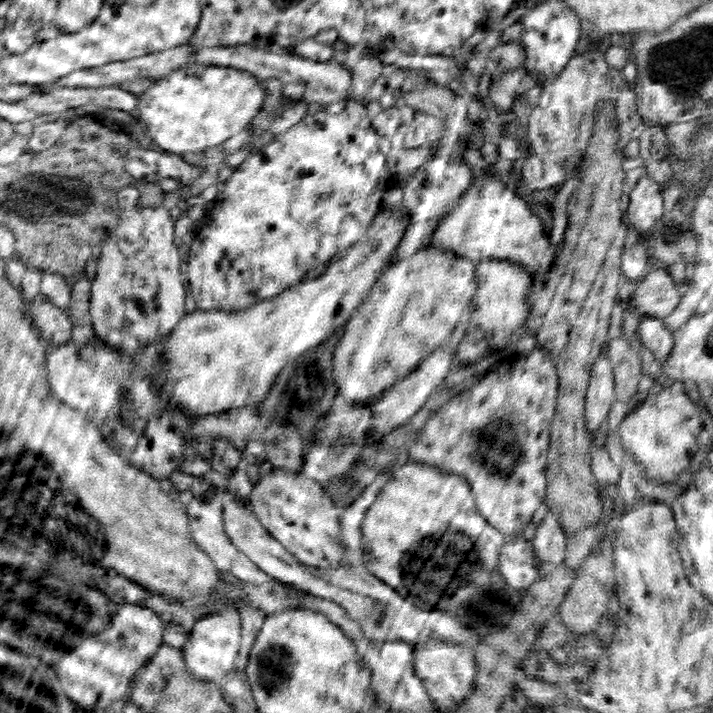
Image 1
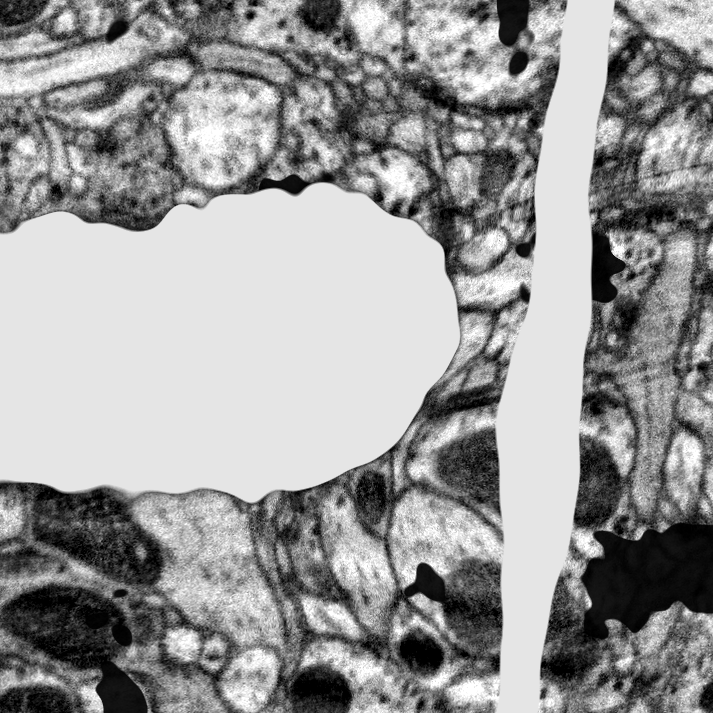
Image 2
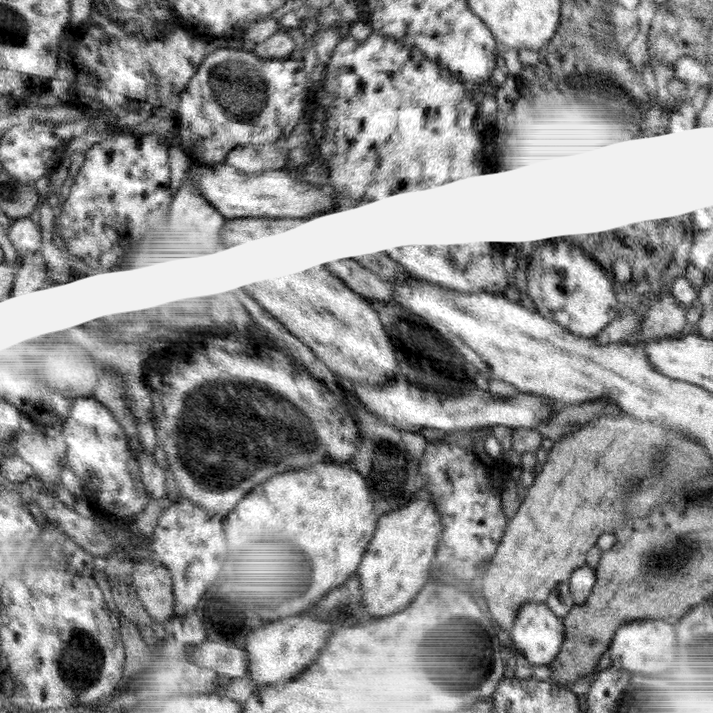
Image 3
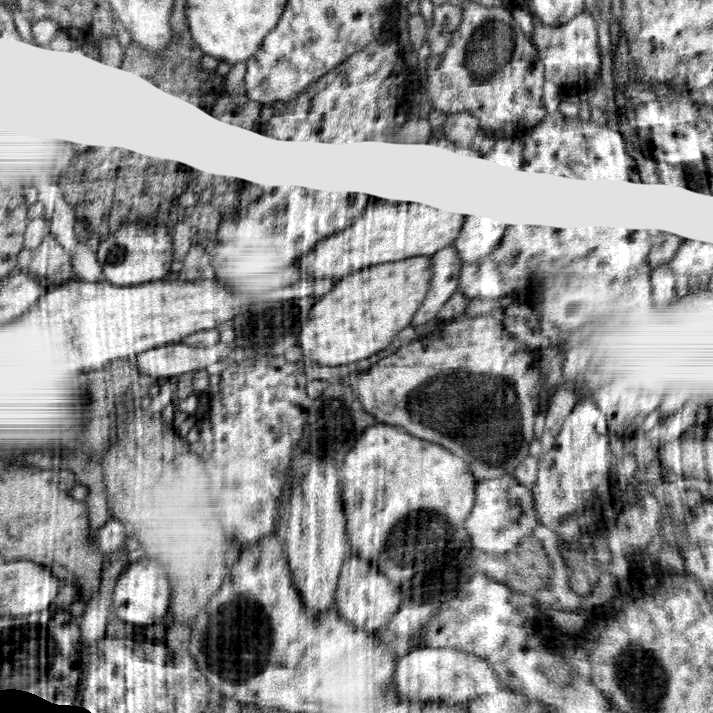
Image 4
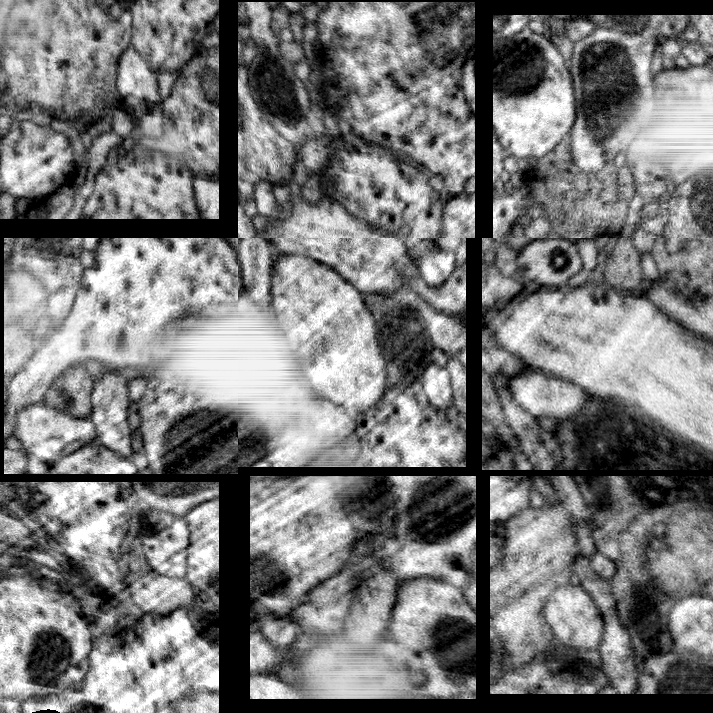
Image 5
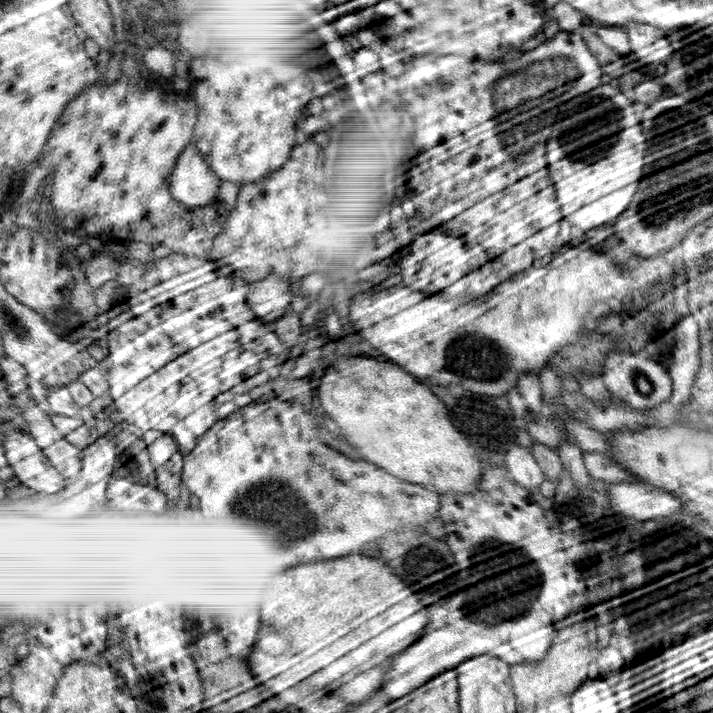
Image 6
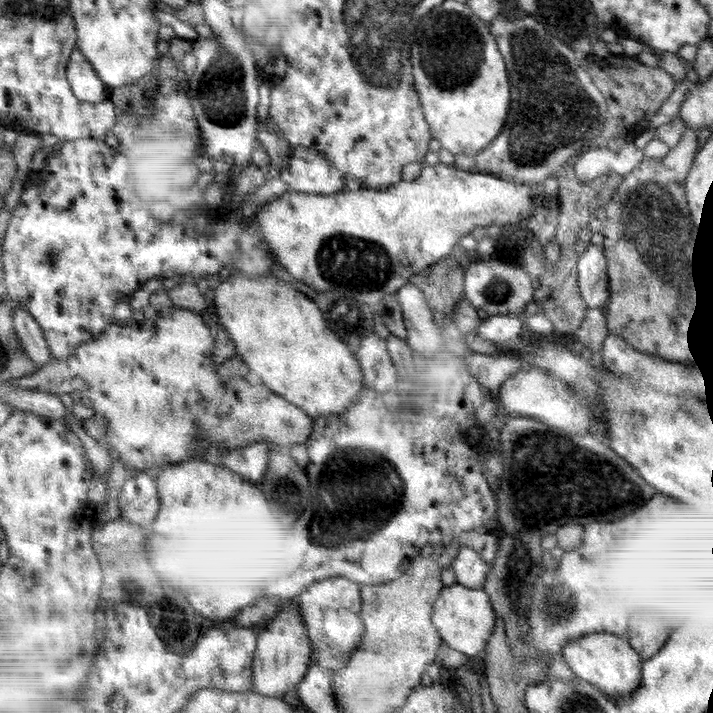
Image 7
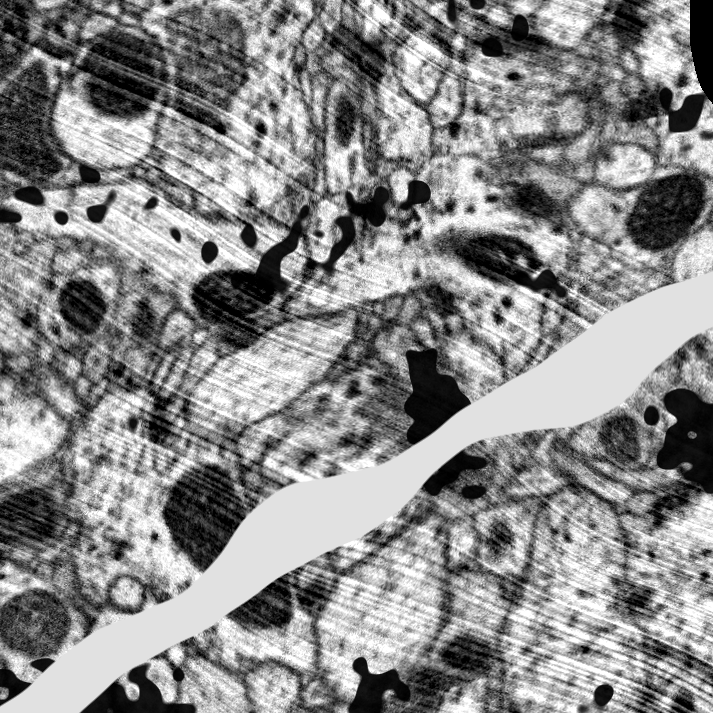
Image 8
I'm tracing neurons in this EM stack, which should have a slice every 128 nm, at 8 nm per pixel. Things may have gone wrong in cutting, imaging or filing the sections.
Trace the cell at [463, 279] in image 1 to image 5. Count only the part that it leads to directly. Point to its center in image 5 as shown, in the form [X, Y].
[330, 330]

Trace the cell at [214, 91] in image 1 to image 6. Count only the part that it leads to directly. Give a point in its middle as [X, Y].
[595, 151]

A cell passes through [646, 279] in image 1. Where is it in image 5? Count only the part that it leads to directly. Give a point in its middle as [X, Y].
[11, 350]

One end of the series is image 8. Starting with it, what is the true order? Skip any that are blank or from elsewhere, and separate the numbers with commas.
8, 7, 6, 5, 4, 3, 2, 1

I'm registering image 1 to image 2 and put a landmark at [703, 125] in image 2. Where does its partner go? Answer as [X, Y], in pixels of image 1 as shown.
[595, 84]

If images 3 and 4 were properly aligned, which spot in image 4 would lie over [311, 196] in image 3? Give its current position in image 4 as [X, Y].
[372, 238]

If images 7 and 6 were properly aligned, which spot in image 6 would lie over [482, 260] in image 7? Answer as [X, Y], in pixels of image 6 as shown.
[616, 349]

